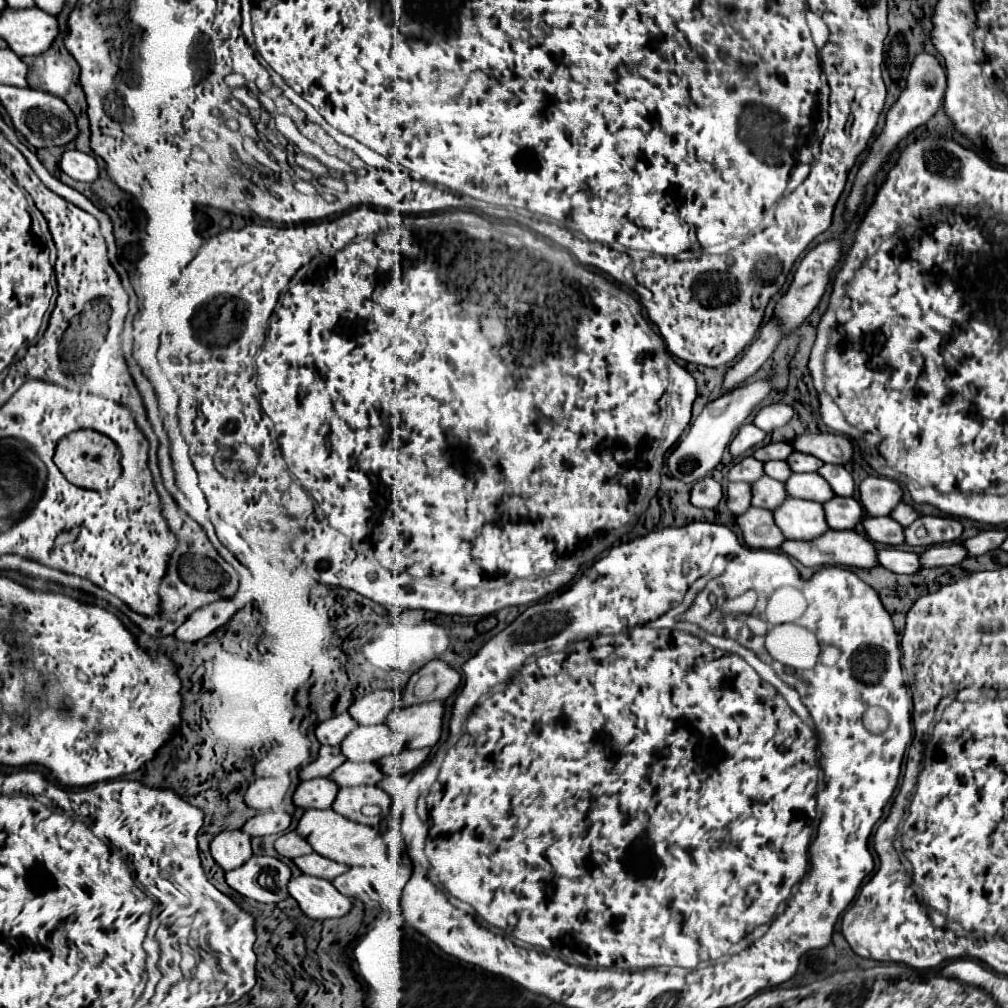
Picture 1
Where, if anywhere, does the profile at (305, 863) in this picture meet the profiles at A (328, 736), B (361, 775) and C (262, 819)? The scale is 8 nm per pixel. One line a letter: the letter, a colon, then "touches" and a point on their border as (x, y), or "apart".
A: apart
B: apart
C: apart

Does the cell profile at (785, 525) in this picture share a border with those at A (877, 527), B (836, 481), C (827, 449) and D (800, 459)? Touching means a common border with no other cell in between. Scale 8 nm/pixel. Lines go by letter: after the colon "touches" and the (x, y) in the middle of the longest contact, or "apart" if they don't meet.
A: apart
B: apart
C: apart
D: apart

